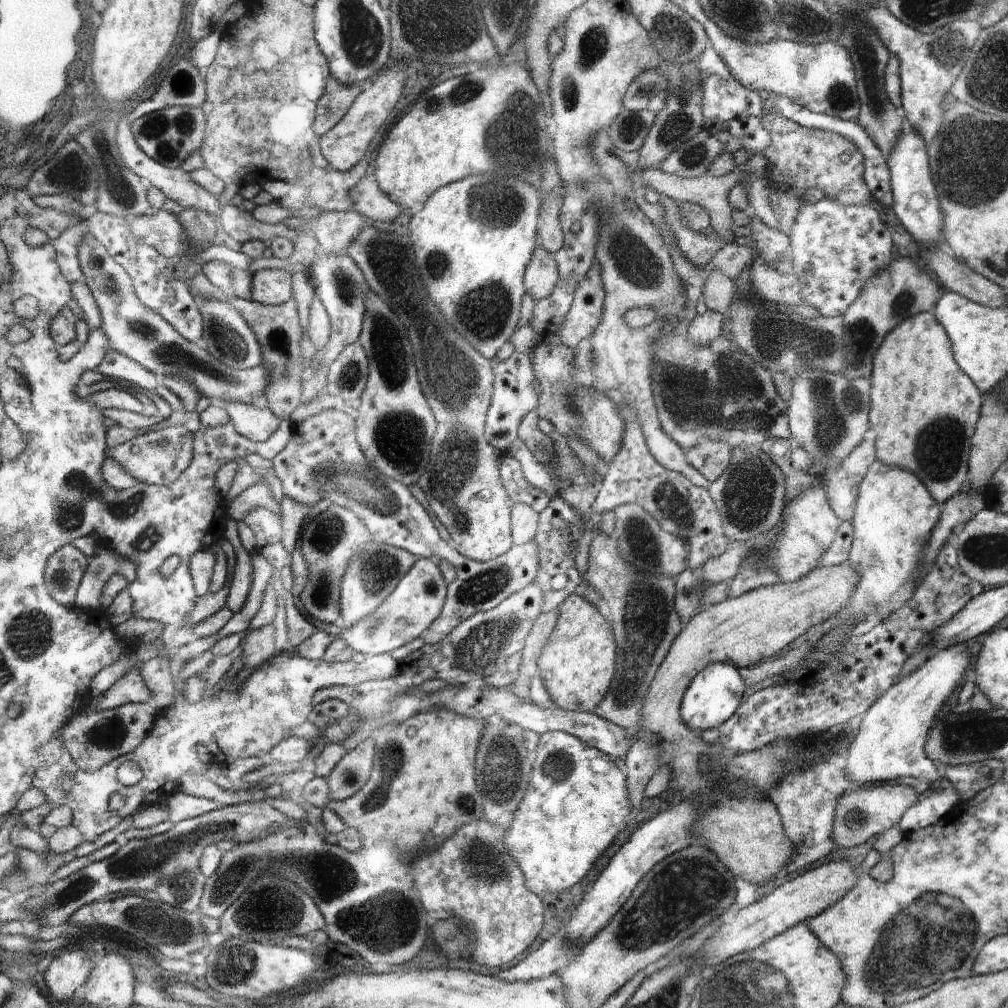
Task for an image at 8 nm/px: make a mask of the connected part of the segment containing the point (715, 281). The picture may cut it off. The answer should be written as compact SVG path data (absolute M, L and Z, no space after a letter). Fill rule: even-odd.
M724 274L709 277L703 288L703 302L708 309L717 313L724 313L729 306L735 303L735 281Z

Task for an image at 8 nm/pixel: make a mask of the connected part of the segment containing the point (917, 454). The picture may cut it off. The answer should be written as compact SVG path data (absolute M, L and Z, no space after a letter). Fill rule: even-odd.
M924 311L920 314L911 316L898 327L894 327L889 332L886 339L881 344L873 360L872 391L870 392L870 424L876 431L875 439L875 457L885 465L903 468L913 472L924 483L925 487L933 495L934 500L938 503L945 504L950 498L958 494L966 480L966 466L968 466L968 452L970 450L970 438L973 438L974 426L977 426L976 420L981 418L980 406L982 406L982 396L978 392L977 385L973 379L957 364L956 357L952 354L952 343L945 327L937 320L934 312Z

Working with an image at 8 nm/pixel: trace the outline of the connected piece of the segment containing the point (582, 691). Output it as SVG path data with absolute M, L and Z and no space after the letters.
M576 593L556 610L559 617L542 648L536 673L556 707L592 713L605 698L616 672L615 634L604 616L584 600L576 598Z

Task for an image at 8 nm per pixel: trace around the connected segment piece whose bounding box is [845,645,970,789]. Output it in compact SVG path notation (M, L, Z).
M948 645L936 650L936 654L917 668L907 677L898 680L886 692L874 702L874 704L862 716L859 730L856 731L852 747L847 751L847 765L845 771L849 777L860 784L869 786L879 783L890 782L904 776L914 776L923 781L923 786L938 789L941 782L936 766L926 754L926 742L929 732L932 730L932 722L940 706L948 700L948 696L954 692L960 676L970 666L970 652L962 645Z

